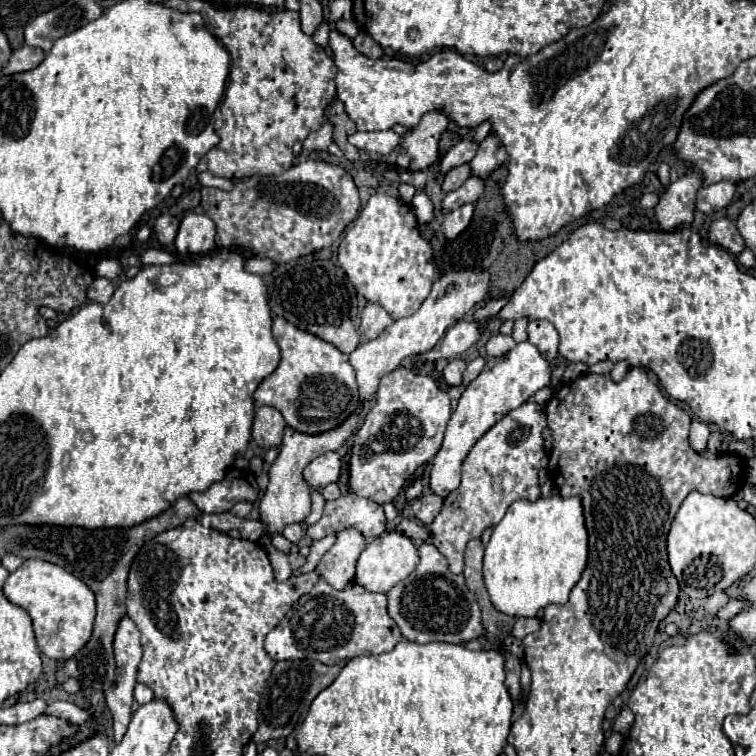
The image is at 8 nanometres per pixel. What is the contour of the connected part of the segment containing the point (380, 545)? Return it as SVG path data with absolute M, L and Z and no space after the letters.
M384 532L368 542L356 564L354 582L364 586L368 592L388 592L392 586L402 582L418 564L418 550L414 542L398 532Z

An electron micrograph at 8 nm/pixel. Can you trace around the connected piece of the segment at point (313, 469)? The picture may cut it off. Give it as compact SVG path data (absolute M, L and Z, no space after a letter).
M326 452L314 458L306 470L304 478L312 488L324 488L330 482L336 482L340 476L340 456L336 452Z

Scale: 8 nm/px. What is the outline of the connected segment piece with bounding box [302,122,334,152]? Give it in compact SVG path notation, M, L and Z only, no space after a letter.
M326 122L320 130L312 132L302 144L304 144L304 150L312 152L312 150L326 150L330 144L332 144L332 130L334 126L330 122Z

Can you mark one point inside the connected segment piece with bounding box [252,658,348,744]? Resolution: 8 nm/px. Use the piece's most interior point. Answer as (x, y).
(289, 692)

